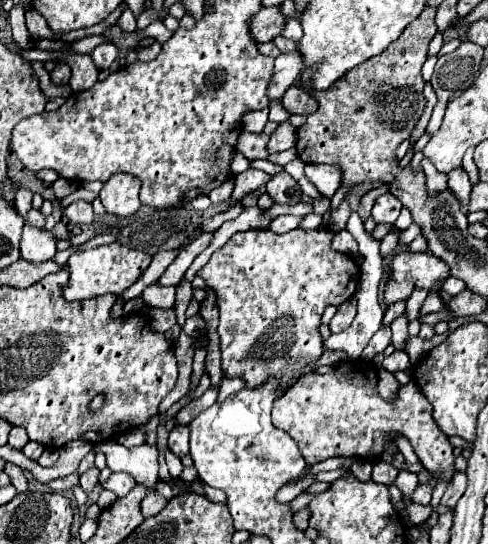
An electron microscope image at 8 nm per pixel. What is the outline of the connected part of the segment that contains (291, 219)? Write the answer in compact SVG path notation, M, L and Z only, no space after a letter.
M280 215L276 219L272 219L272 223L268 225L270 231L274 233L286 233L290 229L296 229L300 225L300 217L294 217L294 215Z

